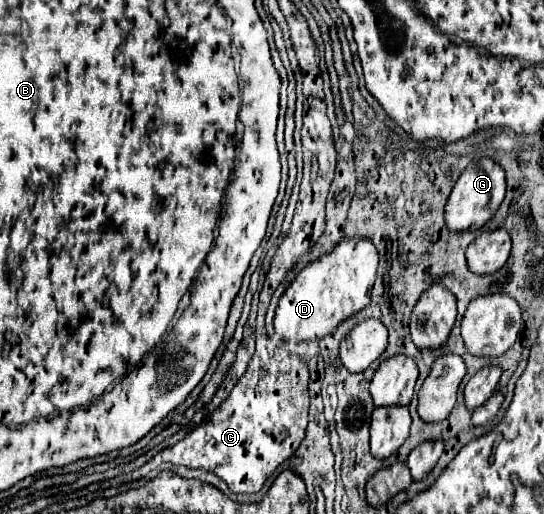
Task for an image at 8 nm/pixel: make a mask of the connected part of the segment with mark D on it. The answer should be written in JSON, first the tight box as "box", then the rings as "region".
{"box":[274,238,378,342],"region":[[[342,238],[328,256],[306,266],[282,294],[274,316],[274,330],[280,340],[318,342],[330,336],[342,322],[368,306],[370,290],[376,280],[376,266],[378,252],[370,240]]]}

